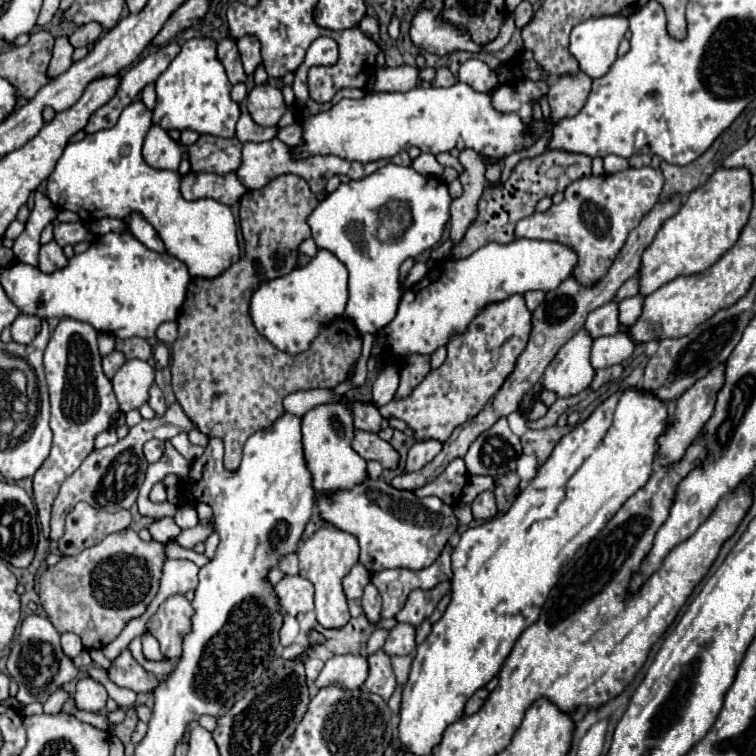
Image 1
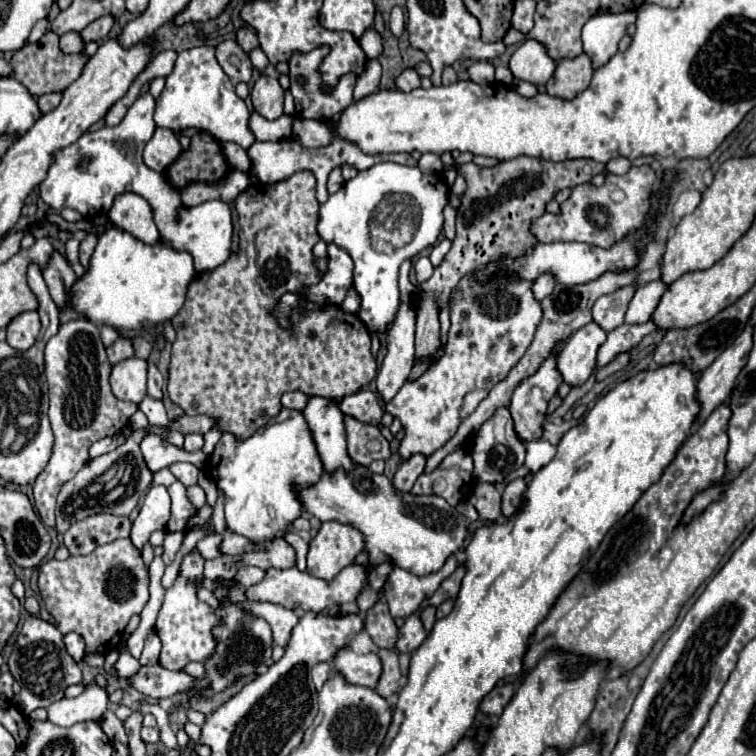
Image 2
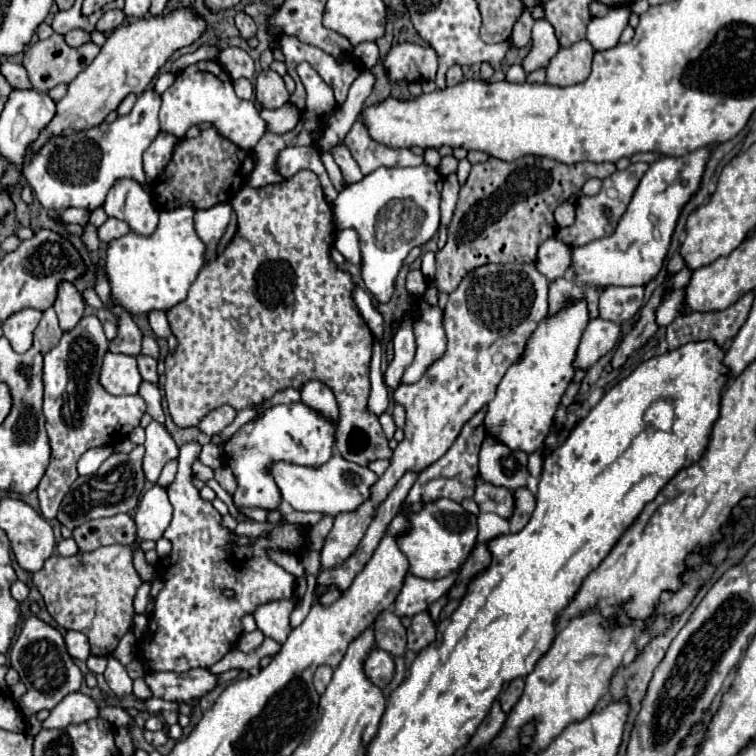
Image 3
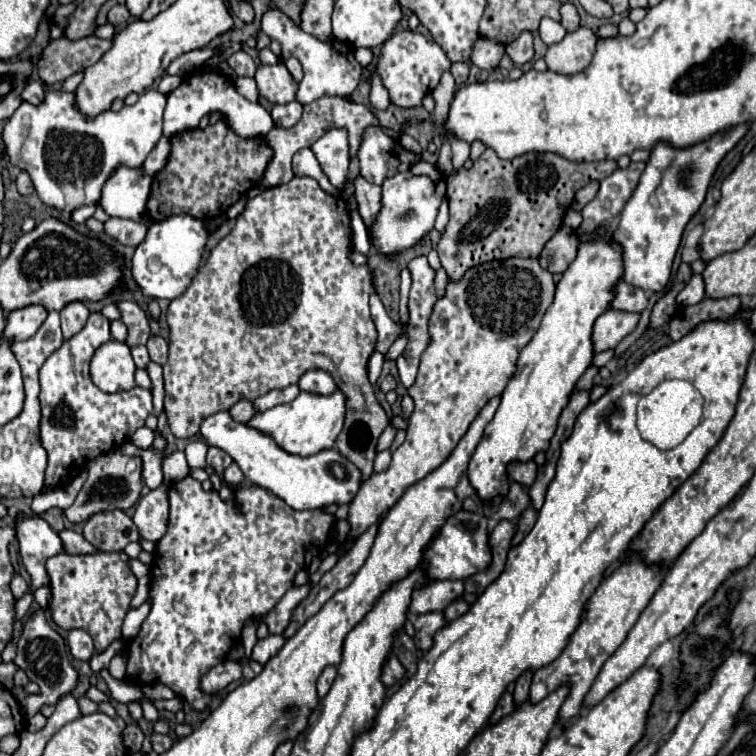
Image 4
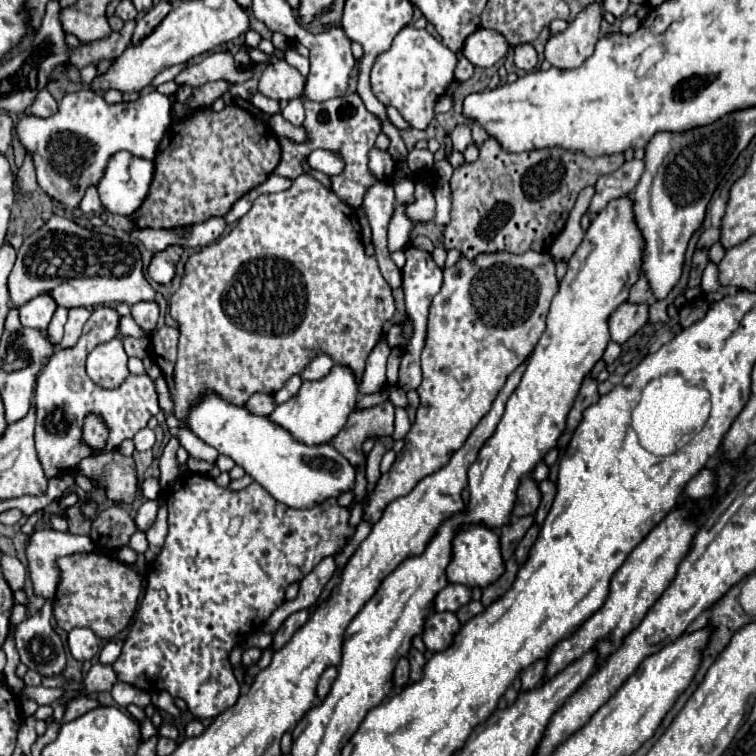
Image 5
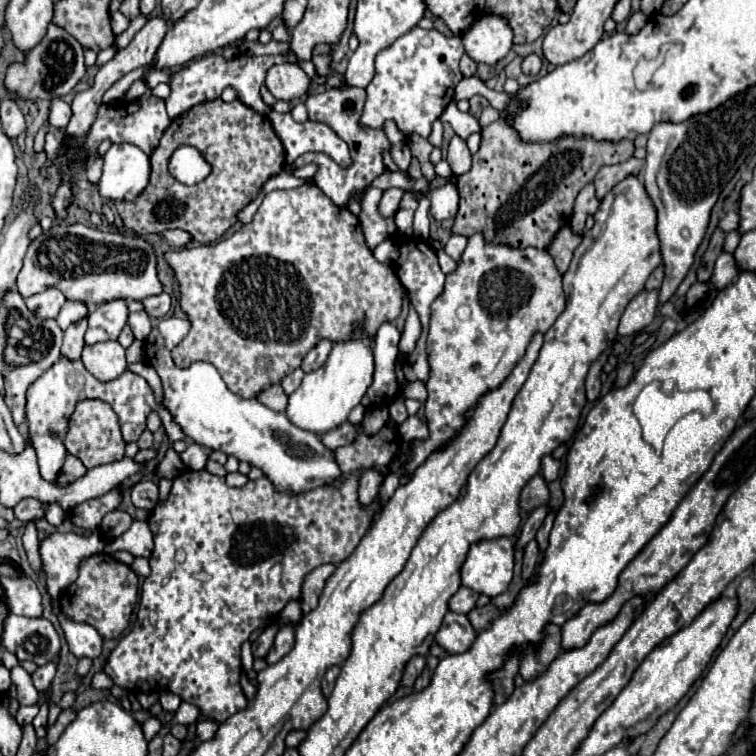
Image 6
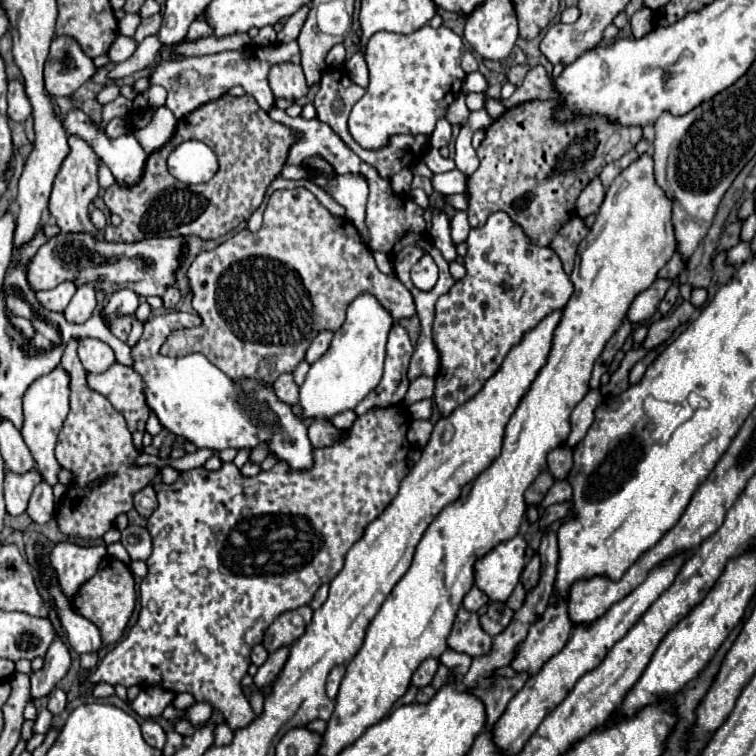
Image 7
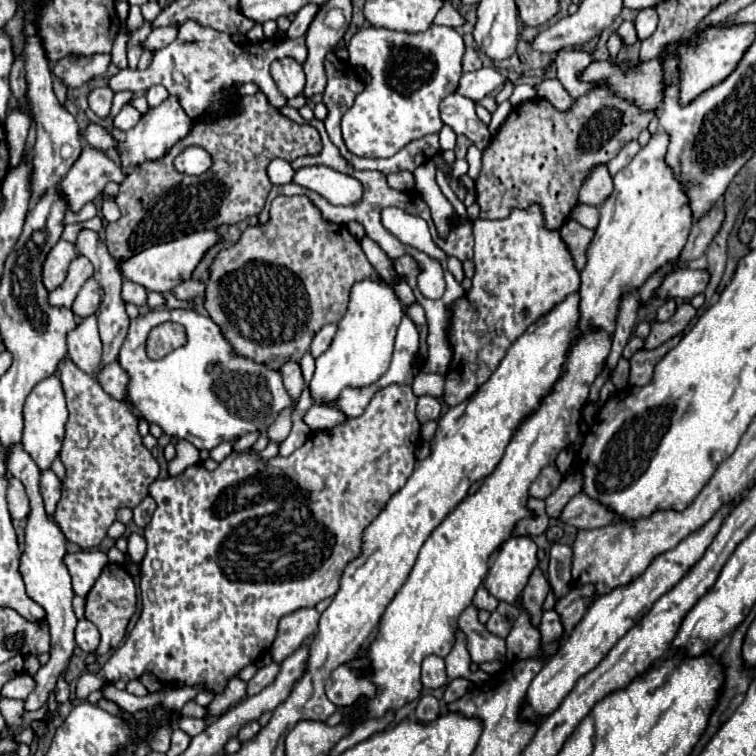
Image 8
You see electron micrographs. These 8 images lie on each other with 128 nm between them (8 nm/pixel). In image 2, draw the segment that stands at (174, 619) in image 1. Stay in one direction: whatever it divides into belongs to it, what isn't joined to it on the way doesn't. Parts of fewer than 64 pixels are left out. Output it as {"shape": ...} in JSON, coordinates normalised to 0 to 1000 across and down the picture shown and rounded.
{"shape":[[[257,725],[251,733],[243,735],[238,746],[238,759],[220,780],[217,799],[212,804],[209,820],[206,820],[206,839],[214,847],[214,862],[212,862],[212,878],[222,886],[243,886],[249,876],[270,876],[275,873],[288,854],[288,844],[283,841],[283,831],[294,825],[294,817],[286,815],[283,804],[272,796],[265,796],[259,783],[267,778],[270,767],[270,738],[265,730]]]}

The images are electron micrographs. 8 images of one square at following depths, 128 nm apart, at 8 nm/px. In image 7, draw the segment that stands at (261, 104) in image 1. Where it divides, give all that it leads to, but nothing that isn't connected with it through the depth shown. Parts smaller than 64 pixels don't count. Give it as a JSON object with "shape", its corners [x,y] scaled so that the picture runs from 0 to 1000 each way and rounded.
{"shape":[[[362,85],[357,93],[357,116],[365,130],[378,130],[378,132],[394,132],[407,124],[405,103],[399,95],[399,87],[394,85]]]}

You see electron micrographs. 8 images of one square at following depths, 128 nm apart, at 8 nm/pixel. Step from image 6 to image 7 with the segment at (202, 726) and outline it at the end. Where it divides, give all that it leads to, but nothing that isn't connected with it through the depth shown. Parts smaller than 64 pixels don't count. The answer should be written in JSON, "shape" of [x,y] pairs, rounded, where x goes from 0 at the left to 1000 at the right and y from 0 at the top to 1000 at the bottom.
{"shape":[[[299,958],[286,960],[286,979],[283,979],[286,987],[302,987],[307,984],[307,979],[310,979],[310,968]]]}

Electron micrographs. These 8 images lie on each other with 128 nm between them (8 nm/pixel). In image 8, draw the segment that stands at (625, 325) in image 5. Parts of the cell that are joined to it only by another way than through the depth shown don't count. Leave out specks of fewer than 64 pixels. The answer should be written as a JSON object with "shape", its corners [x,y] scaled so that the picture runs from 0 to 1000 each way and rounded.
{"shape":[[[897,354],[878,368],[876,378],[868,384],[868,392],[915,397],[921,389],[929,389],[934,384],[937,373],[939,373],[937,357]]]}

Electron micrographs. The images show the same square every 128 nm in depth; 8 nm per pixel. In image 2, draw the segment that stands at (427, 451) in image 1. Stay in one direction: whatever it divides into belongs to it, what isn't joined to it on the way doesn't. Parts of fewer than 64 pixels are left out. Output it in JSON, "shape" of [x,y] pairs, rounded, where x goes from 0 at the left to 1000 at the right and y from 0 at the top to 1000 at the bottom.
{"shape":[[[556,601],[545,603],[542,608],[537,608],[526,619],[526,624],[524,624],[521,635],[519,635],[524,651],[542,651],[545,643],[548,643],[548,638],[550,638],[550,632],[561,624],[561,616],[563,616],[563,606],[556,603]]]}

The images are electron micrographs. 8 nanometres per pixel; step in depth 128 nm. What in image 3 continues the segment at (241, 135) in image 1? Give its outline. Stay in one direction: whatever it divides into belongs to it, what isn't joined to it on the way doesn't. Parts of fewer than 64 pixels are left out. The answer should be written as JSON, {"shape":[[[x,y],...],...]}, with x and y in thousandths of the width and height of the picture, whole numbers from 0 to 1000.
{"shape":[[[378,135],[373,143],[365,143],[365,146],[357,146],[357,143],[344,146],[344,153],[349,153],[357,175],[378,177],[381,172],[386,172],[392,167],[392,161],[397,156],[397,146],[389,138]]]}

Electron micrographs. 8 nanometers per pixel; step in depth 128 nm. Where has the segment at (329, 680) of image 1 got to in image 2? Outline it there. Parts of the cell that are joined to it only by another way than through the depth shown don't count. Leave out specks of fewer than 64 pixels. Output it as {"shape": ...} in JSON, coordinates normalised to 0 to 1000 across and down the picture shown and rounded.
{"shape":[[[452,860],[442,870],[442,889],[452,889],[466,905],[497,910],[505,894],[505,876],[497,862],[471,865],[466,860]]]}

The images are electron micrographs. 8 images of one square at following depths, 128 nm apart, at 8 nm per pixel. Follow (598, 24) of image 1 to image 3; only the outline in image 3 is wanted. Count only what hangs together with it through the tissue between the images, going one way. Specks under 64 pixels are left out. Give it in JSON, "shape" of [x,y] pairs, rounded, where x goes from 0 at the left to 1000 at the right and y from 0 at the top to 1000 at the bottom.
{"shape":[[[810,11],[802,21],[780,26],[775,50],[780,53],[786,66],[804,66],[817,58],[820,45],[831,32],[833,16],[833,11]]]}

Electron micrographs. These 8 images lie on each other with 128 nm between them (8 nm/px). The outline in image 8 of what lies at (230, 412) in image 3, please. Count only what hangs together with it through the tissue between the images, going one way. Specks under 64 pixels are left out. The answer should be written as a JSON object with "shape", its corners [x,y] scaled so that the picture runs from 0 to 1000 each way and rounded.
{"shape":[[[381,476],[373,487],[370,487],[370,495],[376,500],[376,511],[384,521],[386,529],[394,529],[397,526],[397,519],[399,519],[399,511],[402,511],[402,500],[399,500],[399,489],[397,489],[397,481],[389,479],[389,476]]]}

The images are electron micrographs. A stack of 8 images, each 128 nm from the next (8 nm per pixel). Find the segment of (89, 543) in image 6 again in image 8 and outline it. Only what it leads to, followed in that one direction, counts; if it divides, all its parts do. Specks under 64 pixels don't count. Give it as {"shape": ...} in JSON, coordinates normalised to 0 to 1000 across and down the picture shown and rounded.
{"shape":[[[108,728],[101,733],[90,733],[85,743],[95,762],[98,786],[114,791],[122,775],[127,772],[127,767],[132,765],[138,749],[143,746],[143,735],[130,728]]]}

